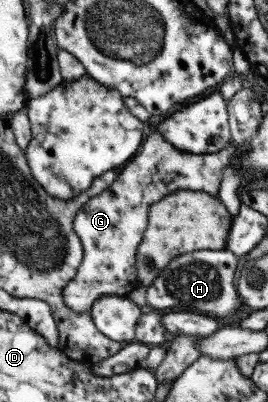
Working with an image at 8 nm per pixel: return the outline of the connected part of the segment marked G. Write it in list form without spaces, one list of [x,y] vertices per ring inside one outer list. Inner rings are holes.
[[[155,132],[141,145],[140,150],[132,156],[132,159],[120,167],[115,183],[105,191],[92,197],[77,211],[73,225],[76,235],[80,239],[84,250],[84,256],[79,265],[75,277],[63,289],[63,299],[74,312],[89,312],[95,300],[102,295],[126,296],[139,286],[138,273],[136,270],[136,253],[141,244],[144,233],[148,226],[149,208],[166,195],[177,190],[206,191],[217,197],[219,186],[223,181],[223,171],[235,163],[239,150],[231,143],[225,149],[217,153],[195,155],[187,151],[179,150],[171,146],[159,132]]]

